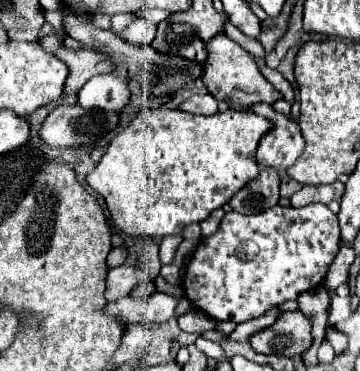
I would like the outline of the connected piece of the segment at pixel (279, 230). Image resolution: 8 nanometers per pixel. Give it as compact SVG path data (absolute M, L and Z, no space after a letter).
M309 204L305 208L273 206L271 210L251 216L227 212L219 230L211 238L203 240L191 256L189 270L183 278L183 290L191 304L211 316L211 320L231 320L239 324L259 318L271 306L297 300L299 294L307 292L309 288L321 286L337 252L339 222L337 214L333 214L325 204Z

